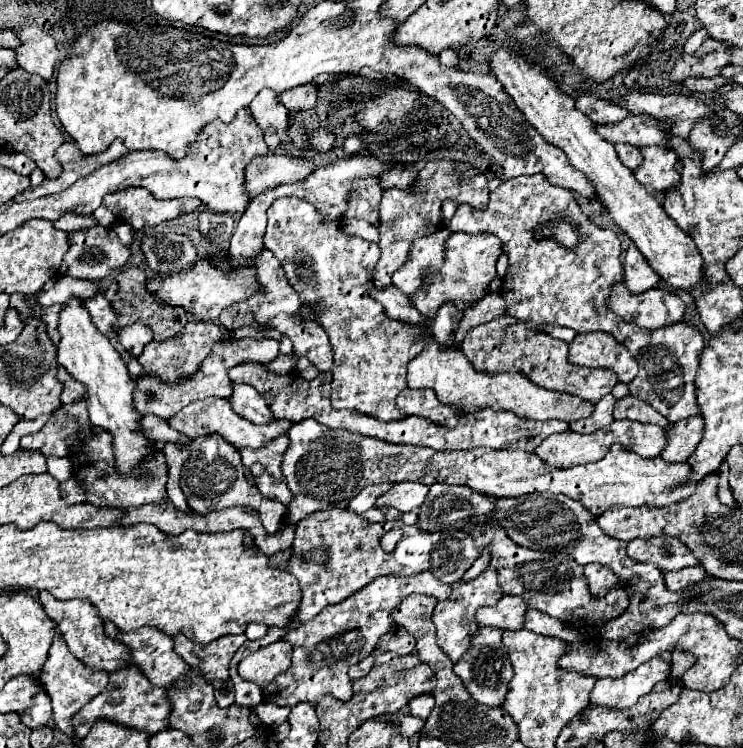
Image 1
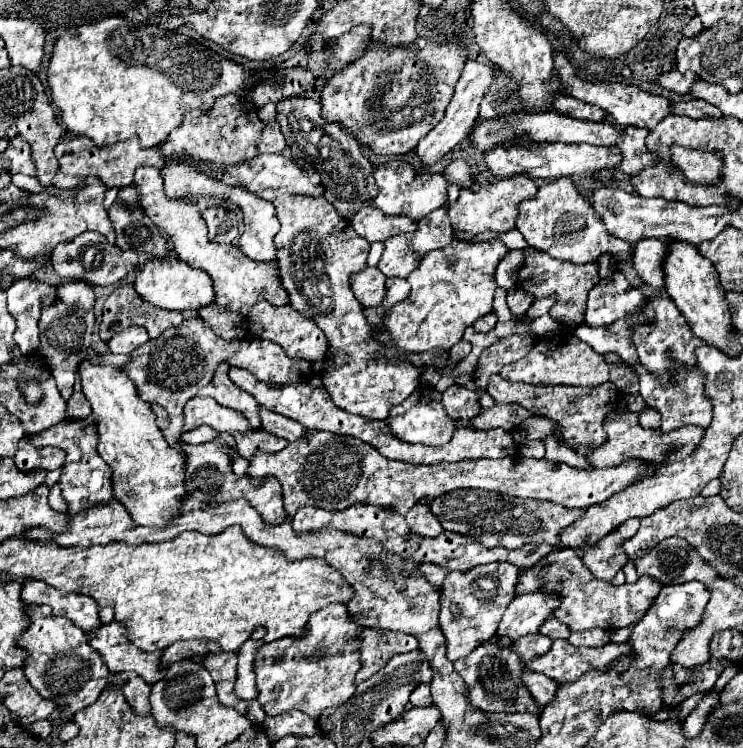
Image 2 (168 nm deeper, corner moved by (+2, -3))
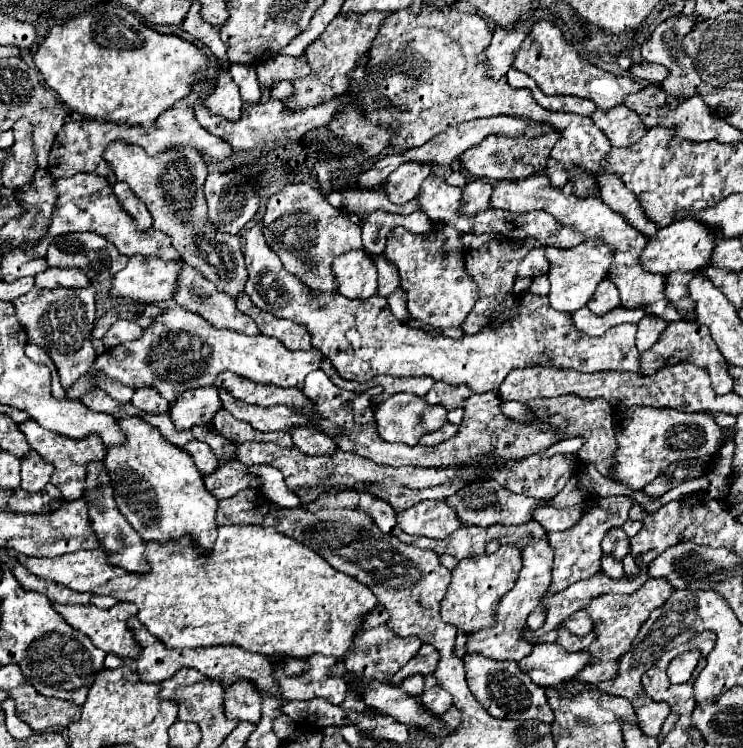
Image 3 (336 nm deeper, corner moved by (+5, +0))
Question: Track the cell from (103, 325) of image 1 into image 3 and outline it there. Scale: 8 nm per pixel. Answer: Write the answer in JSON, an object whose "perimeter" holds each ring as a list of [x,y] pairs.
{"perimeter":[[[48,267],[42,275],[36,275],[36,285],[42,289],[54,289],[54,287],[88,287],[90,279],[80,269],[58,269]]]}

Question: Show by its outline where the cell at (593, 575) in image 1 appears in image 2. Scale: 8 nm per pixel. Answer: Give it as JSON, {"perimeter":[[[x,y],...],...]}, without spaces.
{"perimeter":[[[629,520],[631,524],[623,524],[617,532],[605,536],[597,548],[593,548],[593,554],[585,558],[585,566],[591,570],[591,574],[597,580],[611,582],[619,568],[627,564],[627,554],[621,550],[621,542],[625,538],[631,538],[637,532],[637,520]]]}

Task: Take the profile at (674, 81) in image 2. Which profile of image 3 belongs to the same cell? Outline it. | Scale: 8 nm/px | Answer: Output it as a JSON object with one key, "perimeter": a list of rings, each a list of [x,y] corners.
{"perimeter":[[[648,61],[630,65],[630,73],[634,75],[634,79],[644,79],[644,81],[648,81],[650,85],[662,83],[662,79],[668,75],[666,67],[656,65],[656,63],[648,63]]]}

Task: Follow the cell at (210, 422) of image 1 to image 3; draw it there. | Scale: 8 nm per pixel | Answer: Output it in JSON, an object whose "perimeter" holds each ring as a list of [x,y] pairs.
{"perimeter":[[[198,387],[178,393],[170,419],[178,431],[192,429],[194,425],[206,425],[222,409],[216,387]]]}

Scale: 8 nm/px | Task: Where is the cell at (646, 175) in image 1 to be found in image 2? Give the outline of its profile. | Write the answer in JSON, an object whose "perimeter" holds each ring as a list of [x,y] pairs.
{"perimeter":[[[637,126],[625,128],[625,138],[621,138],[621,142],[617,142],[617,146],[623,154],[621,172],[625,172],[629,176],[637,176],[643,168],[659,162],[657,154],[651,154],[651,150],[647,150],[647,144],[645,144],[647,134],[649,134],[649,130],[645,130],[645,128],[637,128]]]}

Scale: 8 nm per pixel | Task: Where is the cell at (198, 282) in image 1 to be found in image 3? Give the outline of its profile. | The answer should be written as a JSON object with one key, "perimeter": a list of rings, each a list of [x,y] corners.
{"perimeter":[[[134,255],[112,279],[110,297],[124,297],[142,303],[168,301],[176,289],[176,275],[182,265],[182,261],[162,261],[158,257]]]}

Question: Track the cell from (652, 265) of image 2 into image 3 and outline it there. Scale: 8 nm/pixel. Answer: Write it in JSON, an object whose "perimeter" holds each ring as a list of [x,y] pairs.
{"perimeter":[[[680,219],[670,223],[668,227],[660,229],[654,239],[648,239],[648,247],[642,253],[642,265],[650,273],[670,275],[672,271],[688,271],[688,269],[702,269],[710,265],[710,255],[716,247],[718,235],[706,223],[698,219]]]}

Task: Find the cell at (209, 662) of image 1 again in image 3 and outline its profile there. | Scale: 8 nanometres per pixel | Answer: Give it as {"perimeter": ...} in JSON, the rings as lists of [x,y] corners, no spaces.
{"perimeter":[[[234,683],[224,693],[224,713],[228,719],[258,723],[262,717],[260,695],[252,683]]]}

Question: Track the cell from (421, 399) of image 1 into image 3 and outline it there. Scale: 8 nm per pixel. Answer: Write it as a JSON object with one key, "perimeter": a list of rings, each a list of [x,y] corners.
{"perimeter":[[[412,393],[392,395],[384,403],[380,403],[378,411],[374,411],[374,413],[376,413],[374,417],[376,417],[376,429],[378,429],[380,439],[384,439],[388,443],[406,443],[410,447],[418,443],[418,437],[422,437],[424,433],[436,431],[446,421],[444,407],[430,407],[422,397],[416,397]]]}

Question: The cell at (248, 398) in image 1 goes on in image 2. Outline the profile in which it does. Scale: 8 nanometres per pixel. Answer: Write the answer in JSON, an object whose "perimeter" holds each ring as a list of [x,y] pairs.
{"perimeter":[[[259,406],[259,414],[261,414],[261,428],[265,432],[271,432],[271,434],[277,434],[277,436],[283,436],[285,440],[295,440],[299,438],[305,428],[301,428],[297,422],[293,422],[291,418],[285,418],[285,416],[279,416],[279,414],[273,414],[269,410],[265,410],[263,406]]]}

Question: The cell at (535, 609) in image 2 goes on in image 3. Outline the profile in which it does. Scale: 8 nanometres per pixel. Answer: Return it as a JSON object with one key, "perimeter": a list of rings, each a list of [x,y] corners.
{"perimeter":[[[642,567],[640,573],[636,577],[632,577],[632,581],[626,575],[622,575],[620,579],[610,579],[606,573],[600,573],[600,575],[594,575],[592,579],[578,581],[578,583],[570,585],[566,591],[560,591],[558,595],[546,595],[546,603],[548,603],[546,623],[538,631],[528,631],[528,627],[526,627],[524,639],[530,641],[532,637],[538,637],[542,633],[548,633],[552,629],[562,627],[564,621],[572,613],[584,609],[598,595],[606,595],[606,593],[634,593],[648,579],[650,579],[650,575],[648,575],[646,567]]]}

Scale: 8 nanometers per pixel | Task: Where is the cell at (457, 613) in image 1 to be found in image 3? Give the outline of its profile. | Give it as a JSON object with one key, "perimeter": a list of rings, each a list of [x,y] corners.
{"perimeter":[[[502,545],[492,555],[484,553],[462,559],[452,571],[452,583],[448,585],[448,591],[440,603],[442,619],[458,629],[464,629],[468,635],[474,631],[474,627],[486,627],[486,623],[494,623],[494,607],[498,605],[498,599],[502,599],[502,595],[514,587],[520,569],[520,549],[514,545]]]}

